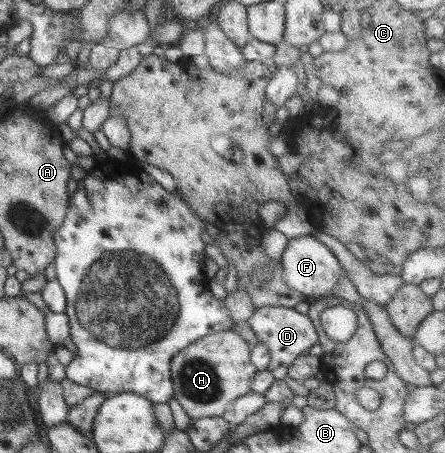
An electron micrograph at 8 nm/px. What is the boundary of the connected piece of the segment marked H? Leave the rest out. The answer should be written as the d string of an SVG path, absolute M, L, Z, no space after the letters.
M214 332L183 348L171 360L171 377L176 398L190 418L221 417L229 404L251 392L250 381L258 372L251 361L252 346L238 333Z

